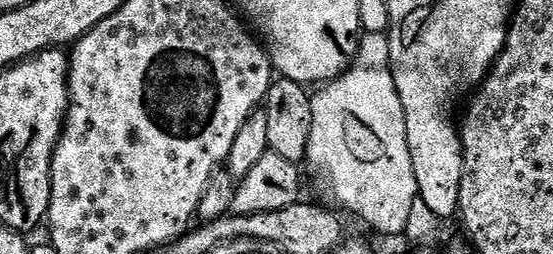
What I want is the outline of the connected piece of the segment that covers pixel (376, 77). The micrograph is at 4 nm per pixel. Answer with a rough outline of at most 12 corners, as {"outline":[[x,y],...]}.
{"outline":[[388,49],[311,98],[308,166],[379,234],[418,194]]}

